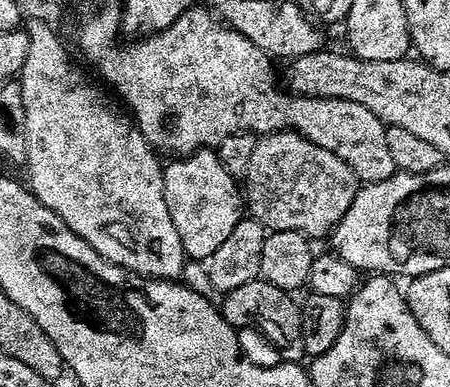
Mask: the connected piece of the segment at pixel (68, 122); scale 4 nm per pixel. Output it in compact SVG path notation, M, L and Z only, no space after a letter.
M33 21L30 25L28 22L27 32L29 46L19 84L25 112L28 188L44 205L51 207L75 235L91 243L103 259L140 277L157 277L161 281L180 278L187 258L179 231L175 231L175 223L171 223L171 211L167 211L163 191L165 175L162 162L157 162L158 154L128 116L120 117L111 106L105 105L100 91L69 62L64 43L47 22Z

